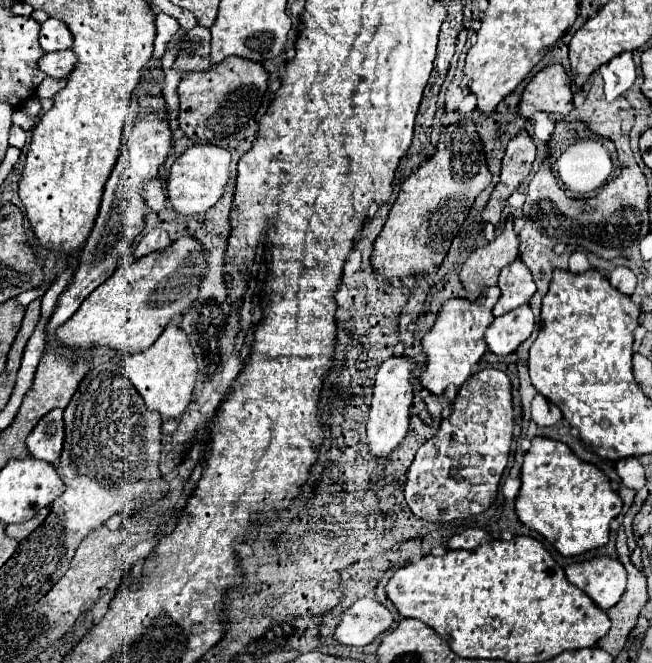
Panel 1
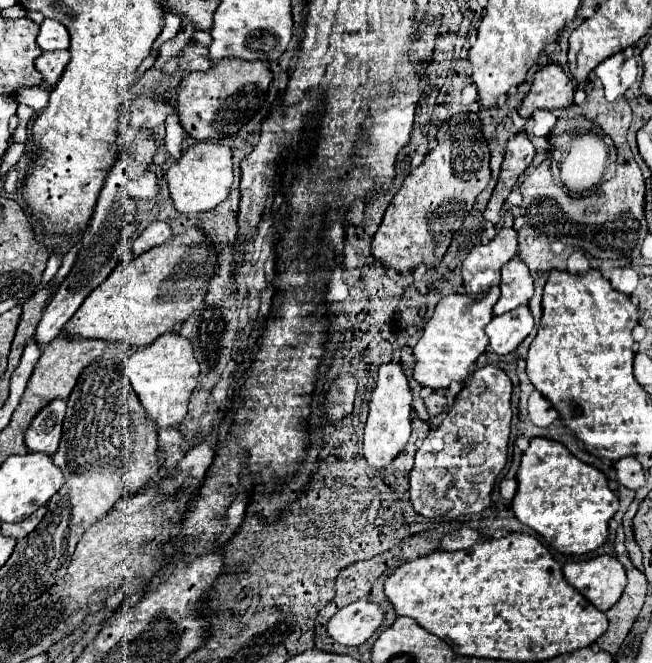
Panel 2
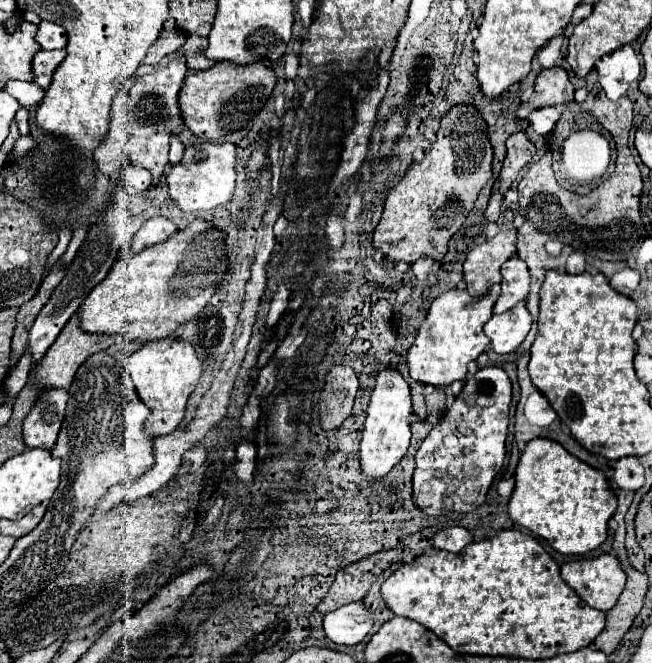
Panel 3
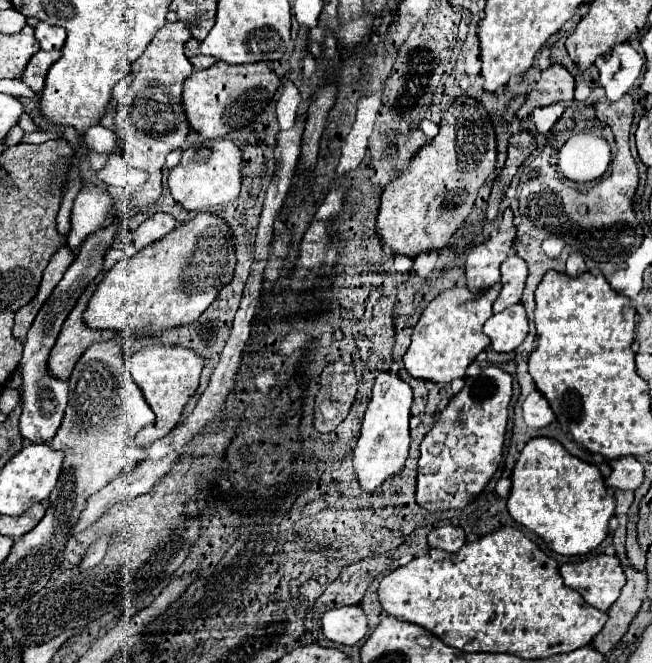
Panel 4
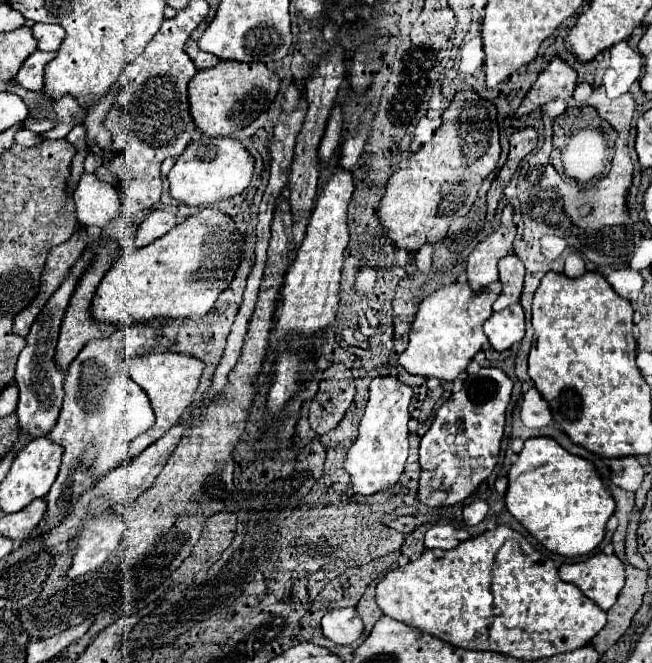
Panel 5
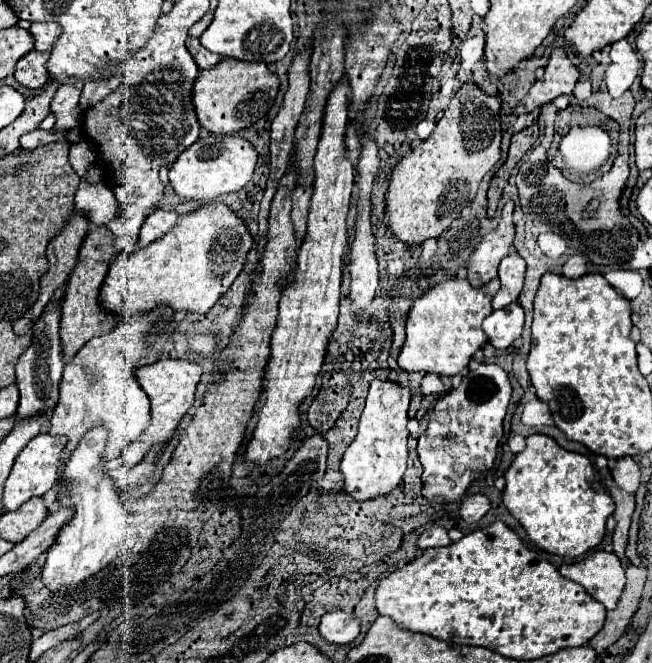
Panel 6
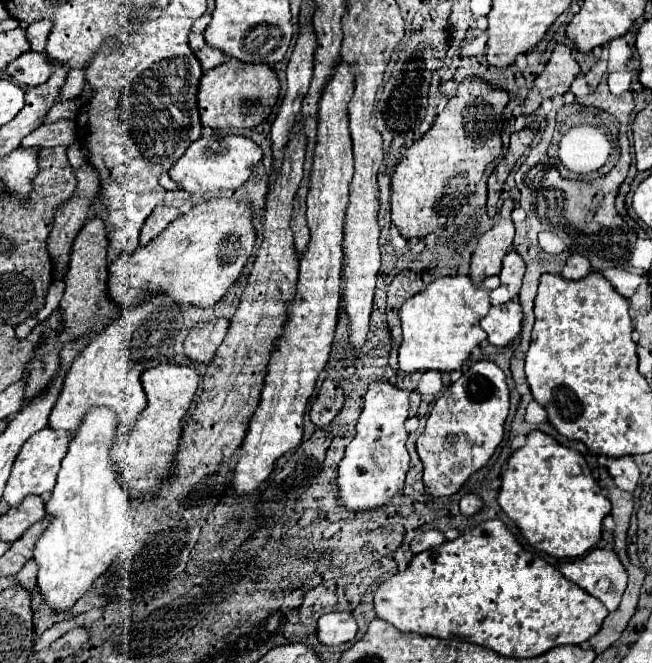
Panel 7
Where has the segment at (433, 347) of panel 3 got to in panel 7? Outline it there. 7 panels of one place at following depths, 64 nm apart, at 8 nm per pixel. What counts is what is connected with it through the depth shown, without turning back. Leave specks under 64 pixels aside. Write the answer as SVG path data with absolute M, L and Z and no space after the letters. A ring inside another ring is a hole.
M444 276L434 280L424 292L406 300L400 308L404 340L400 344L398 366L404 372L454 372L468 360L470 352L486 340L480 320L490 310L490 292L500 286L500 278L492 276L480 286L472 284L468 276Z

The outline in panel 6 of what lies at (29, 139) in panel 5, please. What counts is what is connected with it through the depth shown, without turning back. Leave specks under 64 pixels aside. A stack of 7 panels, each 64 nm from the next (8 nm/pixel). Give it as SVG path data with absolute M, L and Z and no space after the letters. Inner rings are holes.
M36 128L34 132L28 132L20 138L20 148L22 150L34 150L36 146L44 146L46 142L54 142L54 140L66 140L66 134L54 134L52 130L40 130Z

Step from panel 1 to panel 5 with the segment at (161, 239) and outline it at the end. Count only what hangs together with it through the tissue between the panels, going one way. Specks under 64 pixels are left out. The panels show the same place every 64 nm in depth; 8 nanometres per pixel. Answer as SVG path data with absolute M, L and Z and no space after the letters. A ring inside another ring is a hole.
M154 210L140 226L138 232L134 236L134 244L136 248L144 248L150 242L158 240L160 236L168 234L174 226L176 226L176 216L172 212L162 212L162 210Z

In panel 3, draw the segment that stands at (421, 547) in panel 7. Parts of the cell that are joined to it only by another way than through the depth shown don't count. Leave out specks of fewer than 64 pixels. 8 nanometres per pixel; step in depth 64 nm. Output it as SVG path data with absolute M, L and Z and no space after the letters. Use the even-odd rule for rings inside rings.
M456 526L456 528L446 528L442 532L438 532L434 536L434 548L438 550L448 550L448 552L460 552L464 546L468 546L472 542L472 534L462 528L462 526Z

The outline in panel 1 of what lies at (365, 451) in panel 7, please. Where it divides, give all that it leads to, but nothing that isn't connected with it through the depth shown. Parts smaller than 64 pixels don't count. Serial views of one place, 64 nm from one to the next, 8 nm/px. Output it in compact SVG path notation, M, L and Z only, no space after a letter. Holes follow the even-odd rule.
M392 356L380 364L380 370L374 382L374 394L372 394L370 418L368 418L368 442L374 456L386 458L408 434L408 420L410 420L408 410L412 406L414 370L416 370L416 362L404 356Z

